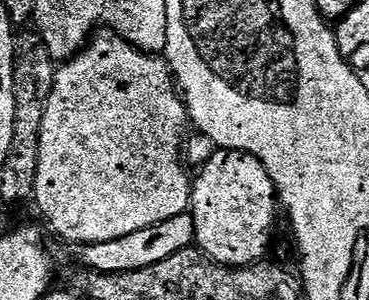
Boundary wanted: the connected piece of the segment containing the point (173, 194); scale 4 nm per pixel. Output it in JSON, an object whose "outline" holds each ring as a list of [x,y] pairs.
{"outline":[[[95,37],[77,56],[57,67],[54,75],[54,91],[48,96],[44,108],[44,120],[38,133],[38,175],[34,185],[33,201],[42,202],[42,210],[50,221],[50,226],[62,238],[77,244],[94,242],[112,242],[128,236],[132,232],[140,232],[149,226],[172,220],[176,216],[187,213],[190,208],[191,175],[186,175],[182,167],[184,162],[184,138],[182,129],[188,126],[188,115],[185,105],[176,89],[176,83],[169,66],[157,57],[143,54],[126,42],[110,38]]]}

